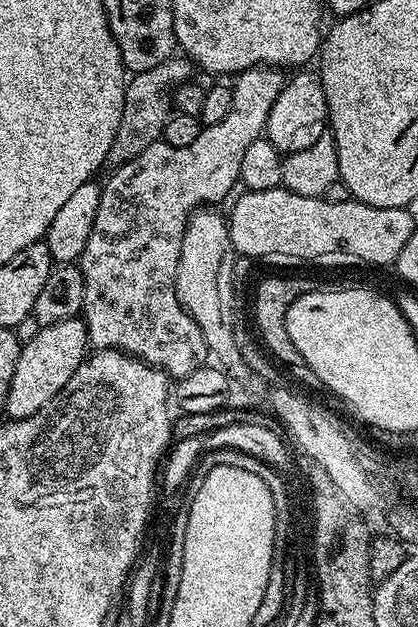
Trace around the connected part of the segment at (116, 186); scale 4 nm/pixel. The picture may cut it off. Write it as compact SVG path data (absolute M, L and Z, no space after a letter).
M259 67L257 69L246 69L237 74L232 81L232 107L220 123L208 125L202 128L200 135L196 135L193 143L188 143L188 147L172 147L164 140L153 141L136 159L128 159L128 163L117 166L114 173L107 179L106 185L101 186L100 207L96 211L96 223L92 223L92 235L88 235L88 244L80 258L80 268L84 275L84 303L82 304L81 318L86 322L86 340L95 350L118 349L121 353L128 353L132 357L139 357L142 361L147 361L150 365L155 365L157 369L163 369L166 376L171 379L179 379L191 375L194 371L204 365L208 357L208 350L204 343L204 335L200 327L186 313L185 307L180 303L178 292L176 291L176 275L178 274L178 260L180 259L180 247L184 239L186 230L186 220L190 218L195 209L205 206L207 203L218 203L222 201L230 192L234 185L239 184L240 162L244 159L244 150L250 146L258 137L263 136L266 131L266 120L268 111L272 111L272 103L276 103L276 95L284 84L283 70L278 67Z

